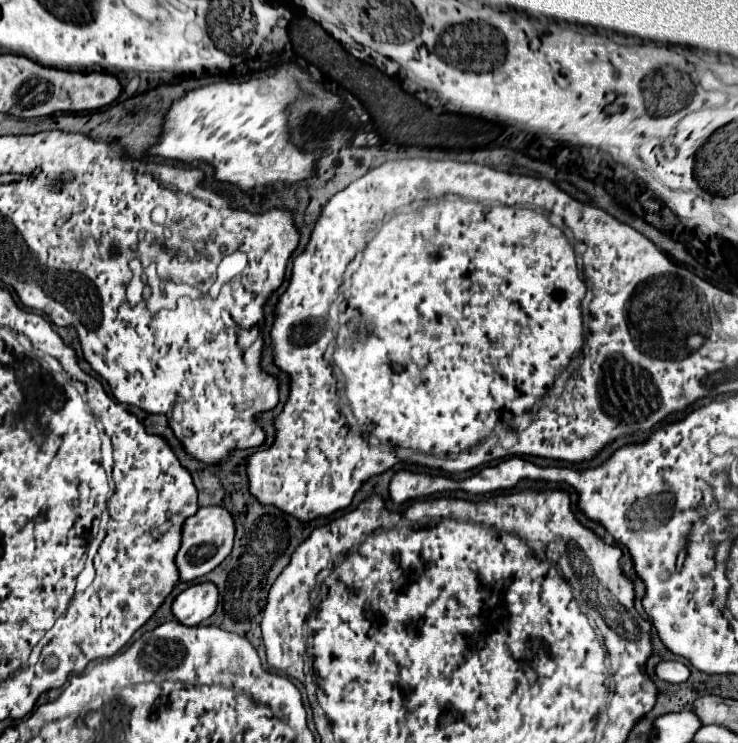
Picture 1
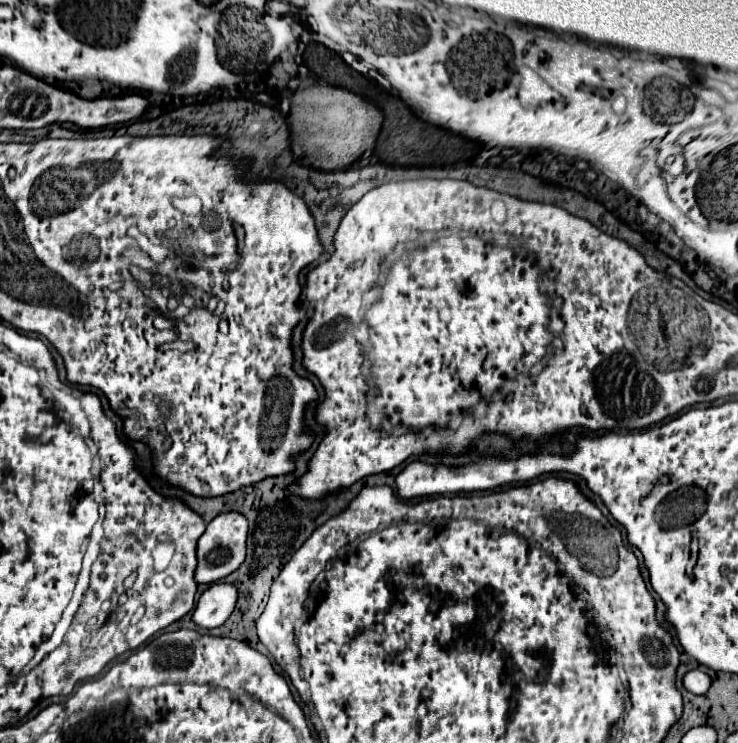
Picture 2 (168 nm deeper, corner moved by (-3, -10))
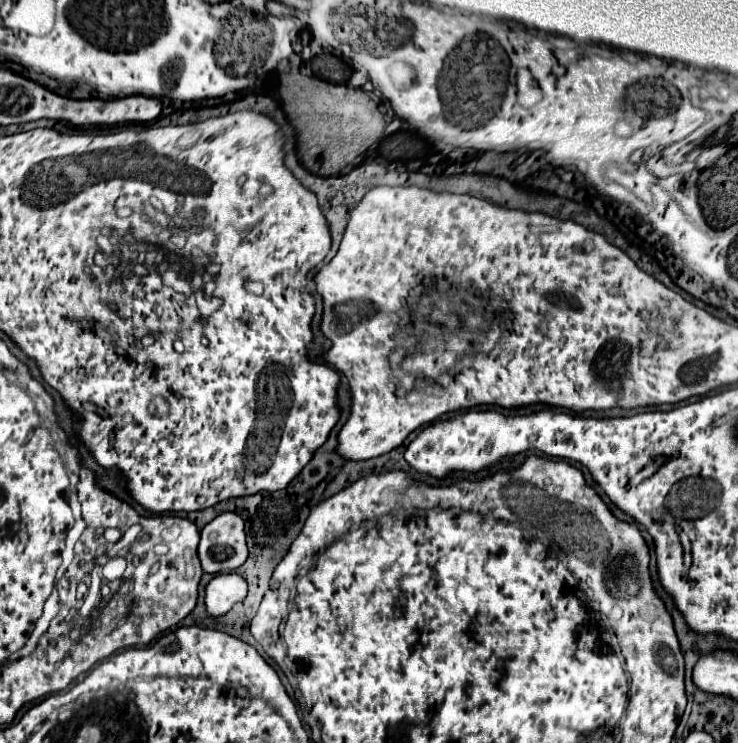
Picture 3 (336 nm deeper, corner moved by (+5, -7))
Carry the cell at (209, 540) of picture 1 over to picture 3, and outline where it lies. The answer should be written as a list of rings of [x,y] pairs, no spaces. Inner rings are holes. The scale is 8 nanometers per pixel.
[[[221,513],[201,531],[199,559],[205,573],[229,573],[247,561],[243,519],[235,513]]]

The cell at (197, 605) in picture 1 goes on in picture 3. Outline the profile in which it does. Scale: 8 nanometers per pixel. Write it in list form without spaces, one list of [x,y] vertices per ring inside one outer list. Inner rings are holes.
[[[237,573],[217,575],[205,589],[207,611],[215,617],[225,615],[235,603],[247,597],[247,581]]]

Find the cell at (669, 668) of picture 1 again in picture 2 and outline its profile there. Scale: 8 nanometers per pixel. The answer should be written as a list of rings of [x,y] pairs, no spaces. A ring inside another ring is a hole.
[[[691,670],[683,676],[683,686],[693,694],[705,694],[711,686],[711,678],[701,670]]]

